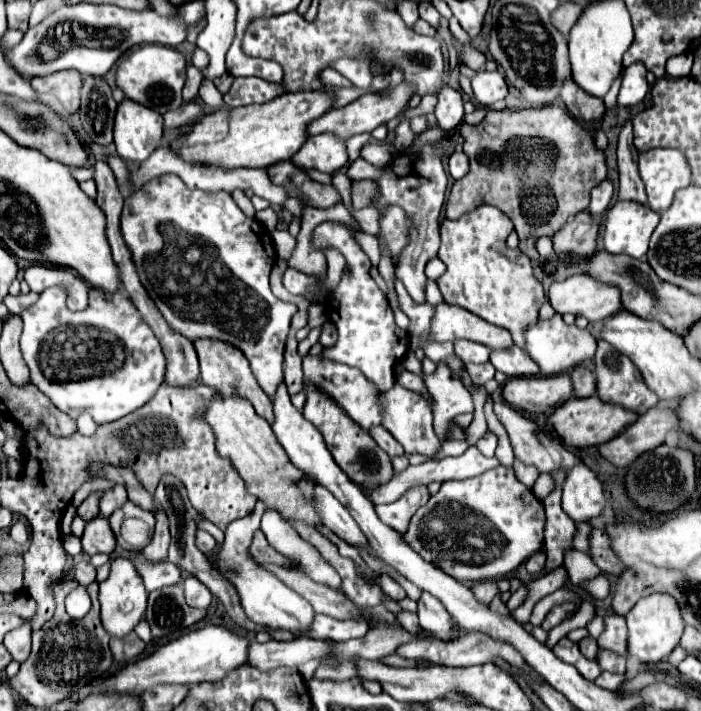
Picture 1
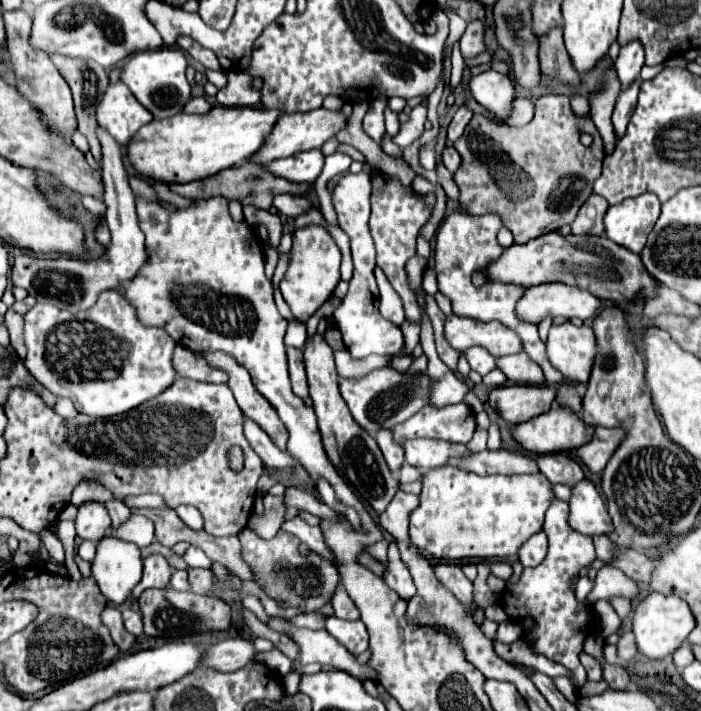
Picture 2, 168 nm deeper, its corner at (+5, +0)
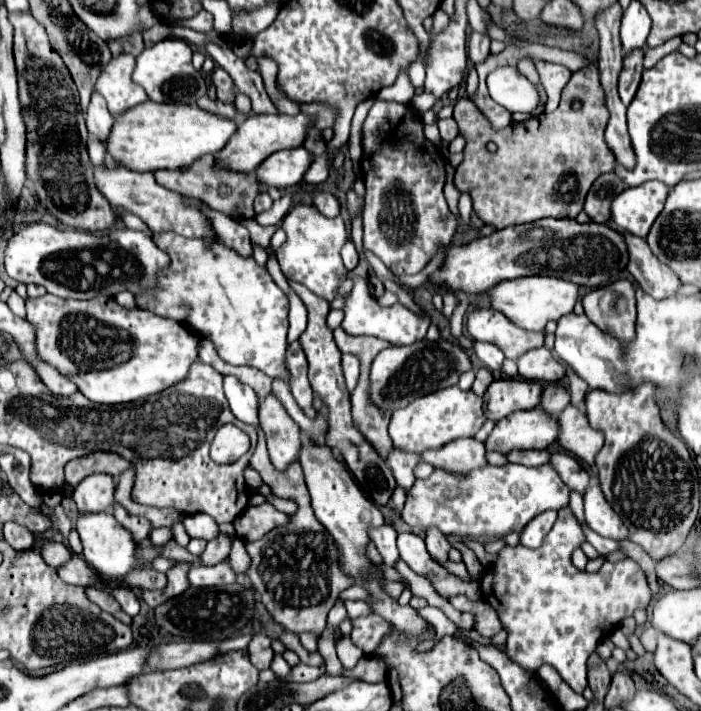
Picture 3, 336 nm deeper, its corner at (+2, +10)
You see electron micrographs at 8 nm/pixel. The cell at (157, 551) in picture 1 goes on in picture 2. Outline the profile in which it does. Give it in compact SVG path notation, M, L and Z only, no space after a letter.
M149 555L143 559L143 579L141 583L133 589L133 599L137 599L145 589L157 587L163 589L169 585L171 577L171 567L163 555Z

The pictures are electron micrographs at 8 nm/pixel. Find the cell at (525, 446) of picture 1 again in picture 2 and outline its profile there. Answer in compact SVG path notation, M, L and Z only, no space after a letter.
M545 453L535 455L535 463L539 471L551 481L551 483L563 483L573 487L577 481L583 479L581 465L569 457L567 453Z

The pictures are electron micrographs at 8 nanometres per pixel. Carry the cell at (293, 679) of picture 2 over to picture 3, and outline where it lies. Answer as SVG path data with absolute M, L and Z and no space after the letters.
M276 653L276 655L274 655L270 669L272 669L278 677L284 677L284 675L288 675L288 673L290 673L290 665L284 661L282 653Z

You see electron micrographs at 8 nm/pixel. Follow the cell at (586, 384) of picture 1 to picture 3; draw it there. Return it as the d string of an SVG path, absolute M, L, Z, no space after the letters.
M544 385L542 387L542 401L538 407L544 413L548 413L550 417L558 417L566 405L570 405L570 395L564 387L560 387L560 385Z

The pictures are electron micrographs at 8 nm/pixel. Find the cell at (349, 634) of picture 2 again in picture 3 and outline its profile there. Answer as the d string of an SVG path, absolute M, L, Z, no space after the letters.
M370 613L366 617L358 617L352 621L352 643L364 651L364 655L374 655L378 645L382 643L382 637L390 633L390 627L386 625L384 617L378 617L376 613Z

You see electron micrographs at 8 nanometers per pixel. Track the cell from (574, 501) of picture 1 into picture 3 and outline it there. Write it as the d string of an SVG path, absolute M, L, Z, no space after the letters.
M592 485L584 495L584 509L586 509L586 523L592 531L596 531L602 537L624 541L628 539L628 529L622 523L622 519L614 513L614 509L608 505L608 501L602 495L602 489L598 485Z

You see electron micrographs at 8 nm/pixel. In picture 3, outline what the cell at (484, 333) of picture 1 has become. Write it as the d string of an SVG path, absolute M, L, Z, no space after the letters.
M490 307L470 311L466 317L466 329L474 341L492 343L502 349L508 359L514 361L522 353L534 347L542 347L544 343L544 333L524 331L516 327L510 319L506 319L500 311L494 311Z

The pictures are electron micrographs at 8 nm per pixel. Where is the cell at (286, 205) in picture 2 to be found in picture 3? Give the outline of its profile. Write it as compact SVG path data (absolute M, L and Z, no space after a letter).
M324 191L314 193L314 205L326 217L336 217L340 213L340 201L332 193L324 193Z

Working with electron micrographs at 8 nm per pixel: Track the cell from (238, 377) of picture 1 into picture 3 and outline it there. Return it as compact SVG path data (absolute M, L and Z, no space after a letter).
M268 395L260 405L260 427L268 441L270 461L278 471L286 471L294 461L298 461L302 449L300 427L286 413L284 405Z

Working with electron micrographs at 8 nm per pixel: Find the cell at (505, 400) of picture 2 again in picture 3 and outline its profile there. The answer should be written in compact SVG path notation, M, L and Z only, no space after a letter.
M496 379L484 393L486 417L490 421L500 421L518 409L534 409L540 401L540 395L542 387L538 383Z

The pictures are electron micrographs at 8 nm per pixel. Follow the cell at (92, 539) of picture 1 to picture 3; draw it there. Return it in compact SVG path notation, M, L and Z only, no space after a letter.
M96 473L96 475L84 477L76 485L72 499L76 501L80 513L100 513L100 511L108 511L112 507L114 489L116 489L114 477Z

